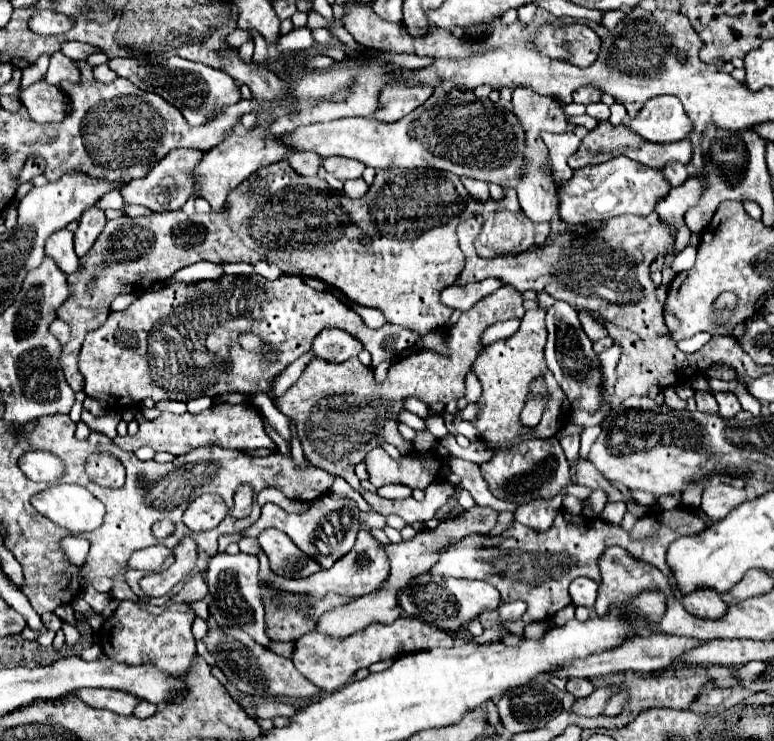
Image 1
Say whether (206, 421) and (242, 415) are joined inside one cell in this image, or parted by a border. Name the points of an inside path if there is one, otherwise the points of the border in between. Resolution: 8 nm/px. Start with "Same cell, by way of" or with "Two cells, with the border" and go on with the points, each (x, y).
Same cell, by way of (226, 423)

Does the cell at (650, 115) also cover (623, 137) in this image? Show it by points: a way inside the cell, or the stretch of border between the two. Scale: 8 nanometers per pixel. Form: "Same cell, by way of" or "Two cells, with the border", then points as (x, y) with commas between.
Two cells, with the border (626, 124), (631, 130), (634, 130), (643, 138), (655, 144), (670, 144), (679, 142), (679, 140), (690, 139)

